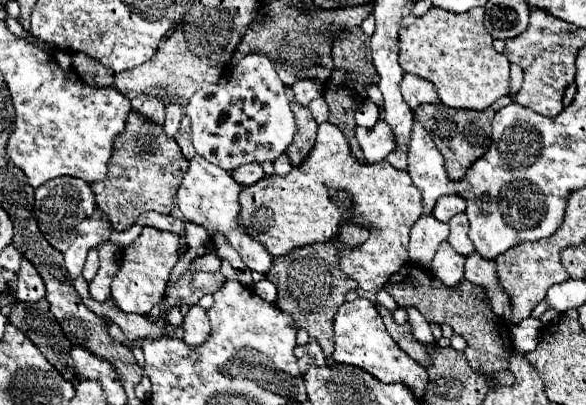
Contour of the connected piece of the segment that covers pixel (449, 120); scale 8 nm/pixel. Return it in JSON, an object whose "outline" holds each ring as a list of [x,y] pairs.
{"outline":[[[503,97],[503,101],[499,101],[499,105],[487,107],[485,111],[473,111],[473,109],[451,109],[443,103],[429,103],[429,105],[419,105],[415,109],[415,121],[419,121],[425,131],[431,135],[431,139],[435,141],[439,153],[445,159],[445,169],[449,173],[451,179],[461,179],[467,169],[487,153],[489,145],[491,145],[491,121],[493,115],[499,107],[509,105],[511,99]]]}

